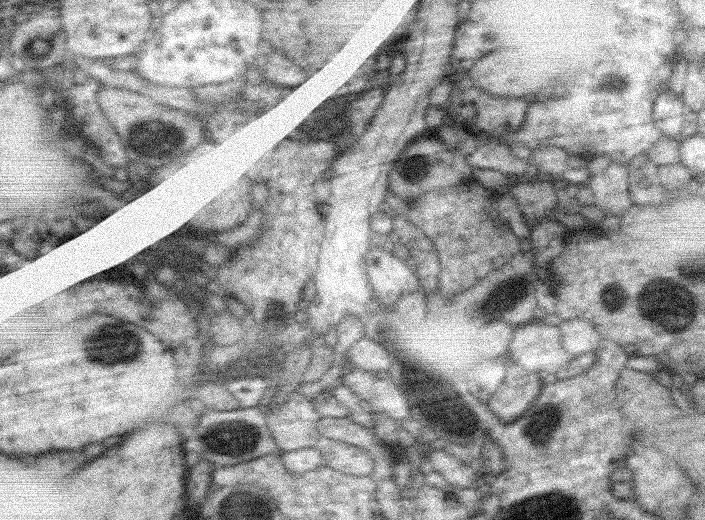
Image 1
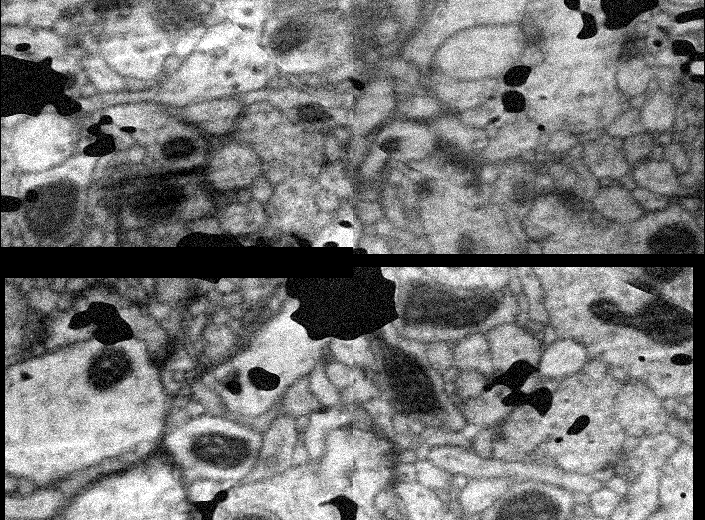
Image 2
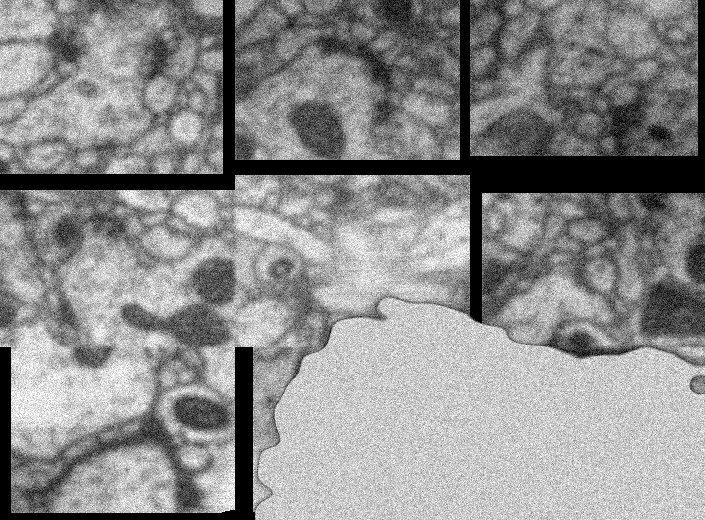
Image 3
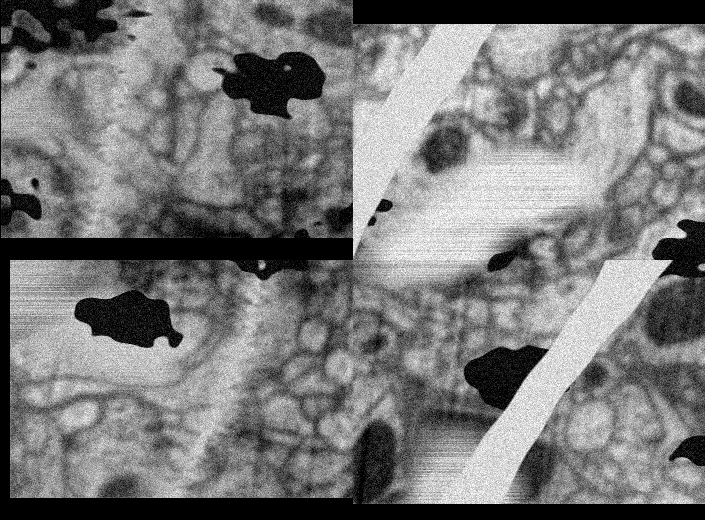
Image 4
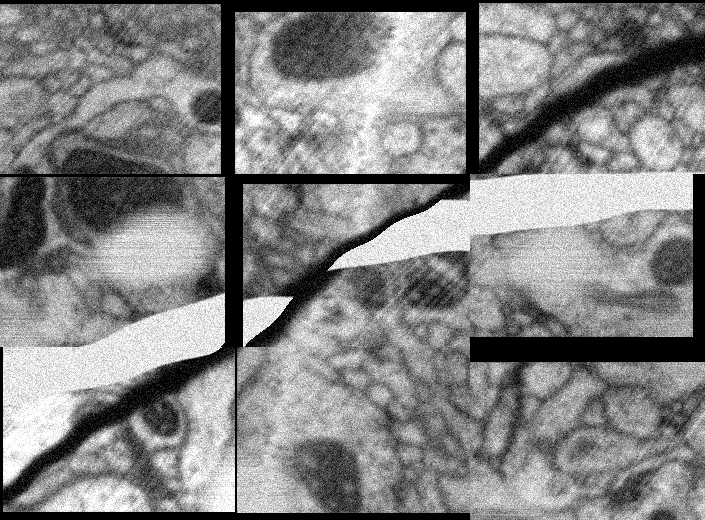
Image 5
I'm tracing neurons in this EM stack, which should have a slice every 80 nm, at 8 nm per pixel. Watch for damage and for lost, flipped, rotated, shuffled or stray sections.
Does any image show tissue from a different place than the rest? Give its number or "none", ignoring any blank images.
none

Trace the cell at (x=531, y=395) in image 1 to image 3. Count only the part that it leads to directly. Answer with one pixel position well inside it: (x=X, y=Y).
(x=478, y=32)

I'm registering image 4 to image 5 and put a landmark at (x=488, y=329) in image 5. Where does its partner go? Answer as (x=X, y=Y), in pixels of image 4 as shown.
(x=161, y=58)

